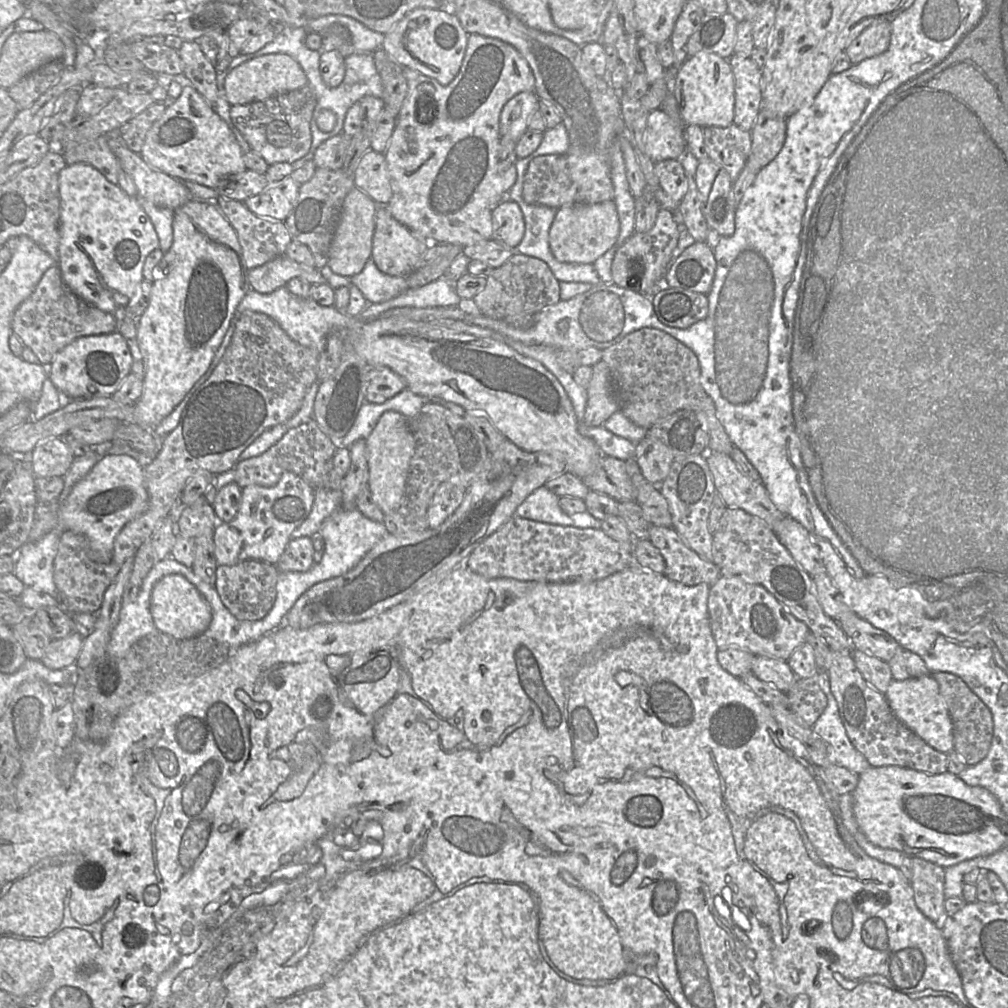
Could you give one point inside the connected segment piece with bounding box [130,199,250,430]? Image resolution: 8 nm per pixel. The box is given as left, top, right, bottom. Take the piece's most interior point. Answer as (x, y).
(198, 284)

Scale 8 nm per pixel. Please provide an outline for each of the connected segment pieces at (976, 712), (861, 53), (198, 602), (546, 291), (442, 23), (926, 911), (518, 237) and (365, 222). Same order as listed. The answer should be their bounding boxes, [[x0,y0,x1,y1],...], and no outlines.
[[933,672,994,766],[845,21,891,64],[151,574,212,639],[473,253,560,320],[381,7,468,85],[912,857,947,924],[492,201,525,248],[326,188,379,277]]

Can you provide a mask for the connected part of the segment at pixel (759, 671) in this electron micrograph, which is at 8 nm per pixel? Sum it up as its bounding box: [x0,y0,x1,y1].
[751,656,797,692]

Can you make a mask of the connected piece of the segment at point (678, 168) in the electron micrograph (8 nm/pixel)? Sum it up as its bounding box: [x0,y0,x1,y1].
[655,159,688,204]

